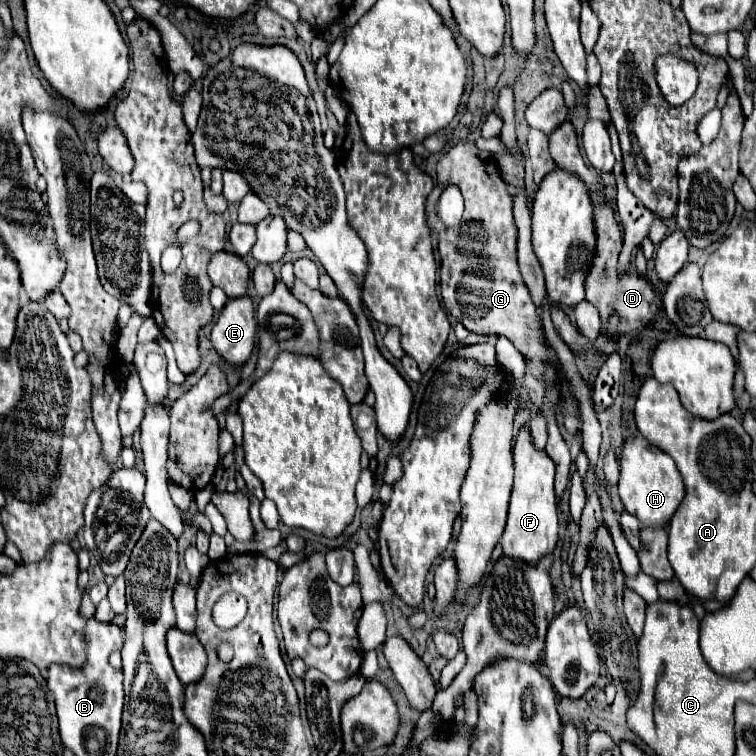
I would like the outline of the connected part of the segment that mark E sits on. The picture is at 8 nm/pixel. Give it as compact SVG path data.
M248 296L228 300L214 320L212 346L232 368L242 368L256 344L256 318Z

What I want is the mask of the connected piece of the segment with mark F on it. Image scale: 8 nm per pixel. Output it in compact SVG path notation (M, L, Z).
M526 426L518 432L514 444L514 488L508 510L508 524L500 538L504 556L520 558L520 562L538 564L540 558L550 554L558 542L558 510L554 496L554 462L546 452L538 452L530 442Z

